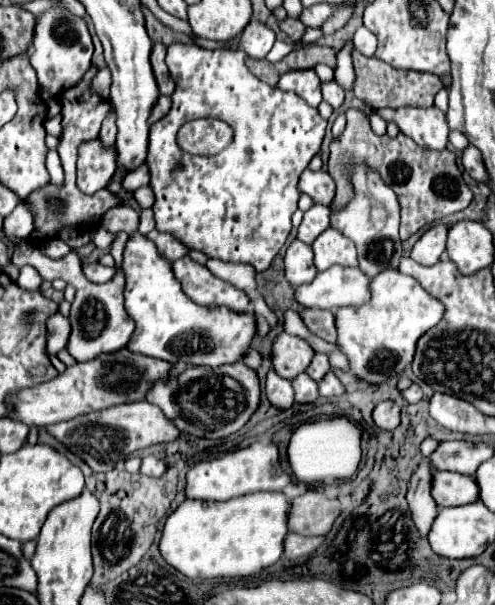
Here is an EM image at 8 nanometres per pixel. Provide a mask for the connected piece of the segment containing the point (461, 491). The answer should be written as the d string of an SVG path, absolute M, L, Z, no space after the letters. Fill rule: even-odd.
M437 472L433 478L433 498L439 506L461 506L479 500L475 476L457 472Z

